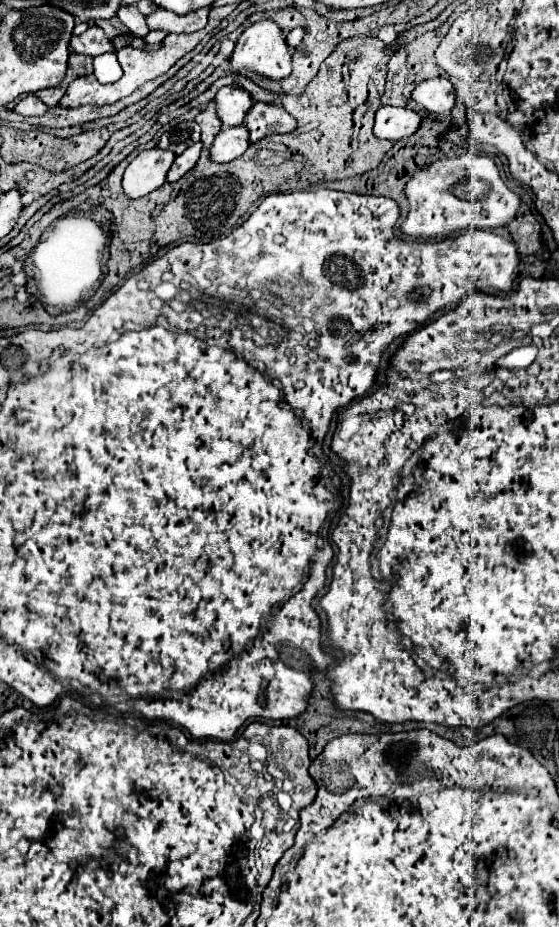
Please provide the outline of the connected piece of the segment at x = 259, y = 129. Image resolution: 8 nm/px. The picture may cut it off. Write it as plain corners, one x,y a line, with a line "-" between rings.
255,103
245,117
245,127
249,127
251,143
257,143
259,139
273,133
291,133
295,125
297,121
287,111
267,103

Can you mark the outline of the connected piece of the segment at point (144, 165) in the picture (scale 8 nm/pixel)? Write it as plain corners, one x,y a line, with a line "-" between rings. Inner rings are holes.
157,147
141,151
123,173
123,193
129,199
139,199
159,189
165,183
173,159
175,155
171,151
161,151

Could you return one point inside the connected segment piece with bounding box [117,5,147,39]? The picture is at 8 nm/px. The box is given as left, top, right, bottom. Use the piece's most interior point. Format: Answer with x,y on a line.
131,17

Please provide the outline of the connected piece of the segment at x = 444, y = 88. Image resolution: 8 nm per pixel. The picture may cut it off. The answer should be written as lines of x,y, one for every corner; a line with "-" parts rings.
437,77
437,79
419,83
415,87
411,99
429,113
449,115
453,109
453,103
455,103
455,89
449,79

